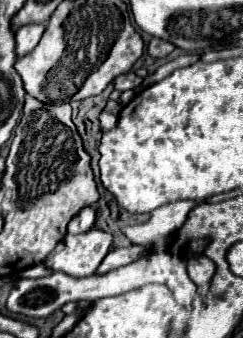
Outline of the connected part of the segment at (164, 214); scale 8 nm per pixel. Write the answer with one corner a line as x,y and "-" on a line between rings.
172,202
172,204
160,206
154,212
150,212
148,222
138,226
126,226
124,234
132,240
132,244
148,246
164,236
174,234
174,230
178,230
184,224
186,214
192,208
194,208
194,202

